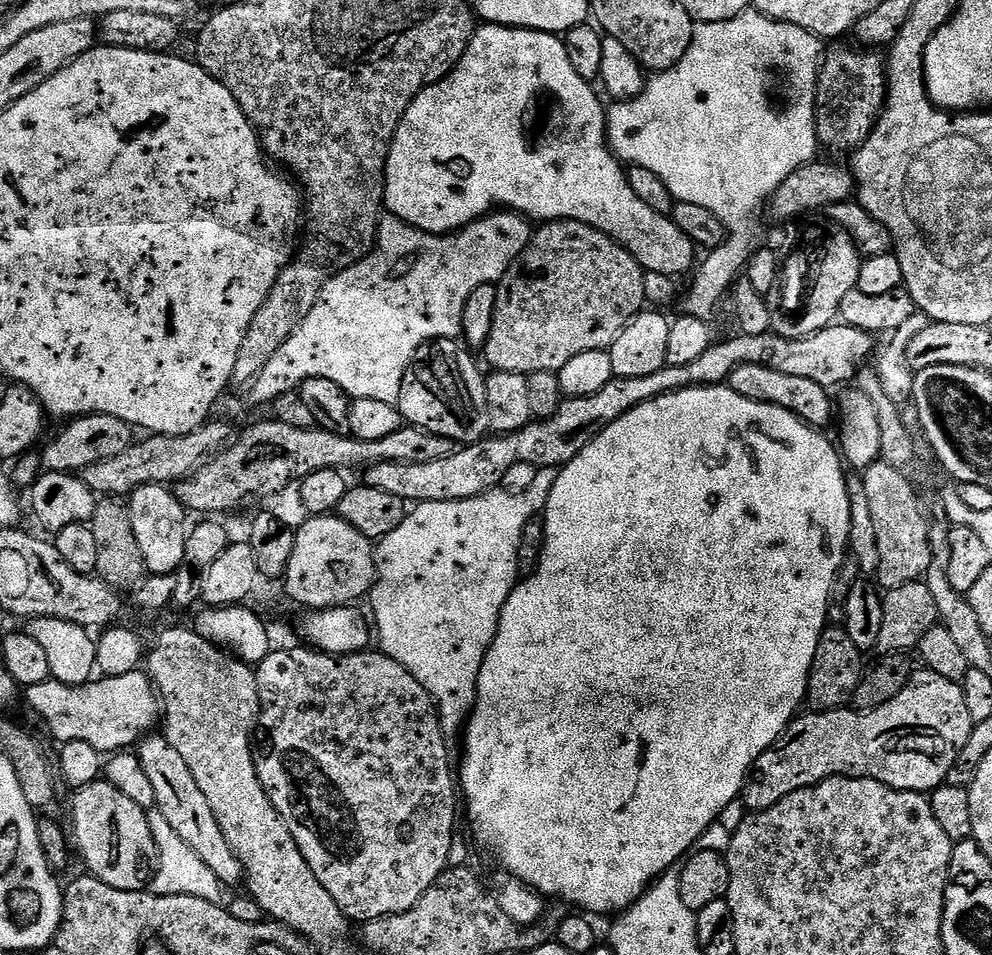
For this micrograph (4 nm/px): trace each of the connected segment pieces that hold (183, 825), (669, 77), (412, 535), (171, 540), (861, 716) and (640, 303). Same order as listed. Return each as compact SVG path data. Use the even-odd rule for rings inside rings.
M148 734L138 745L138 755L142 768L154 785L155 811L161 812L177 832L178 838L182 838L182 842L186 842L186 846L190 846L190 850L194 850L194 854L198 854L198 858L214 870L221 885L241 883L244 868L240 865L240 859L226 842L226 834L222 834L222 826L218 826L218 818L214 818L214 810L210 810L206 794L202 794L198 782L194 782L194 774L190 774L190 766L186 766L182 754L178 754L178 750L174 750L162 734Z
M755 10L726 22L697 23L692 29L690 50L673 68L655 73L640 96L613 103L607 109L608 147L621 161L650 170L665 183L673 201L703 206L724 224L725 242L711 249L705 260L703 257L695 273L696 281L680 304L683 315L715 321L724 295L733 291L753 254L761 247L760 212L762 216L762 209L794 170L817 159L816 87L825 51L825 41L813 32L771 20ZM776 76L784 76L785 100L784 108L780 109L772 101Z
M539 469L536 479L524 492L515 494L507 492L503 487L493 488L491 492L484 492L481 496L466 498L465 500L455 500L454 502L426 502L416 504L415 507L405 515L402 526L398 526L391 534L386 534L375 545L376 549L376 578L377 581L372 586L370 601L372 600L372 616L374 621L374 632L380 635L379 651L384 655L394 658L416 679L423 688L432 696L432 701L436 704L436 712L440 715L440 729L445 740L449 742L459 741L465 731L469 716L472 715L472 707L476 704L476 687L478 686L478 674L482 670L482 662L490 650L490 646L496 637L498 622L502 614L502 606L506 606L506 598L514 591L522 573L518 566L518 542L522 538L522 530L526 530L526 522L530 518L541 515L548 505L550 490L554 490L557 469Z
M151 484L134 490L127 497L130 523L134 525L134 538L142 550L144 567L152 576L171 576L182 566L183 555L190 531L190 513L171 487Z
M927 670L913 671L912 680L904 687L902 694L886 702L886 706L867 710L853 710L845 706L835 708L833 712L812 710L807 714L809 716L797 715L774 746L767 748L754 762L742 793L742 804L744 800L749 813L766 810L782 802L782 798L791 792L809 788L831 776L857 776L877 780L903 792L931 793L932 789L947 781L950 766L954 766L962 746L966 746L966 738L970 738L973 726L970 710L966 710L963 687L942 678L942 674Z
M554 220L548 223L545 223L543 226L537 227L532 234L532 240L528 243L528 248L525 250L518 259L515 260L512 264L512 269L504 276L503 280L500 281L498 287L496 288L496 309L494 310L494 326L490 328L490 338L486 340L484 343L484 347L482 349L482 355L488 359L489 369L495 370L497 372L517 372L518 374L522 374L523 376L528 376L533 372L538 371L548 371L559 373L562 370L562 366L566 366L566 362L570 362L570 358L575 358L577 354L586 354L586 350L607 350L611 348L613 342L618 338L618 334L622 334L622 330L626 327L635 316L638 315L640 311L645 307L646 299L644 296L644 276L645 271L641 268L640 263L635 260L630 253L626 249L621 246L618 242L614 242L607 236L606 234L602 234L597 230L597 228L592 228L588 224L583 224L582 222L578 222L577 220Z

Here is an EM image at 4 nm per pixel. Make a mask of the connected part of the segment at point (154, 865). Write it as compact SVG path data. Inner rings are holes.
M104 778L75 789L71 795L70 840L75 855L84 859L88 867L85 869L106 886L114 886L114 890L145 891L158 868L158 846L150 830L148 812Z

